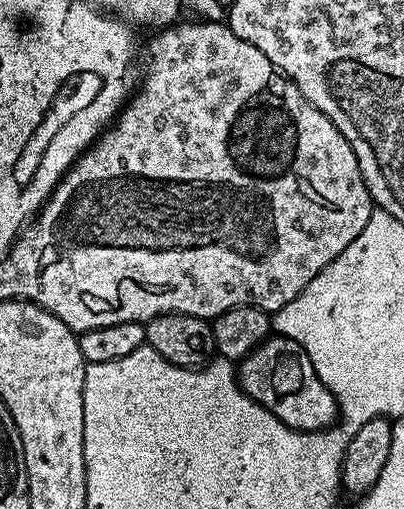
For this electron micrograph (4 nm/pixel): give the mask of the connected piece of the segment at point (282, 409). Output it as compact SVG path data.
M269 336L261 346L255 346L245 358L238 363L238 381L241 390L249 394L258 405L264 406L282 424L286 424L295 430L302 432L314 432L315 430L327 430L338 418L336 397L318 380L318 372L314 372L314 364L310 360L305 343L298 342L294 338L283 336Z

